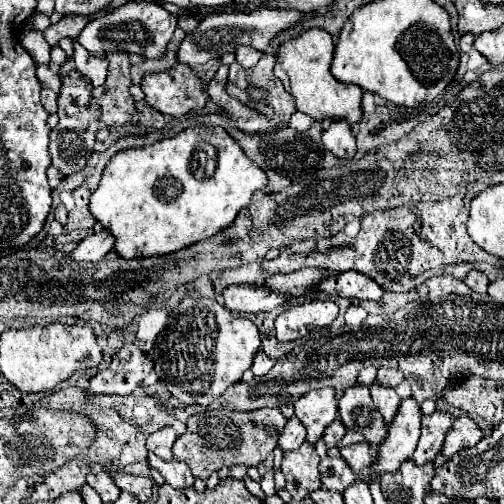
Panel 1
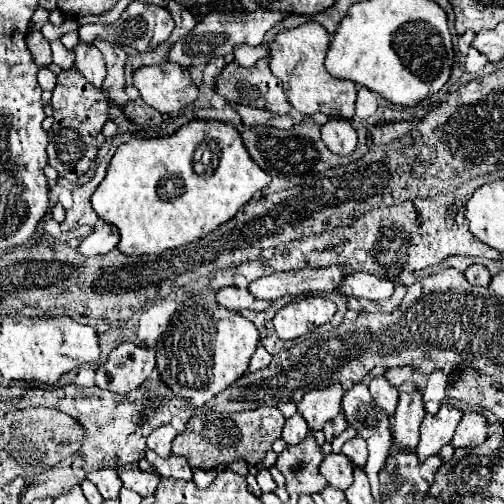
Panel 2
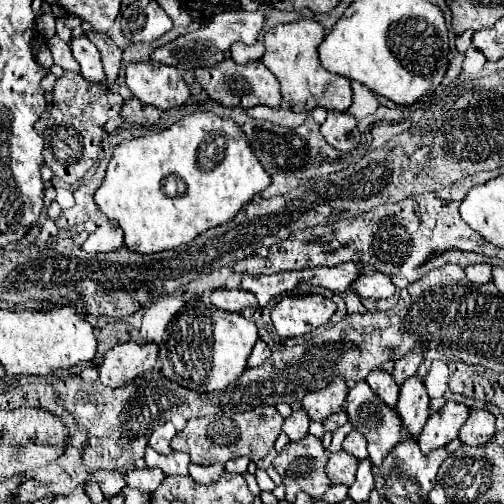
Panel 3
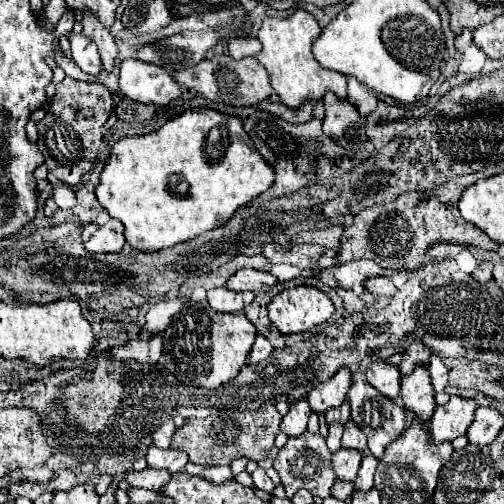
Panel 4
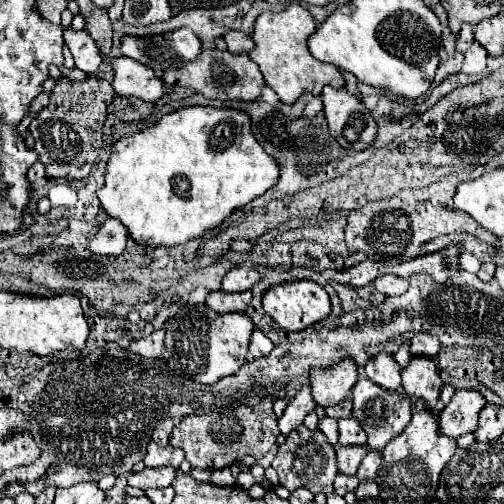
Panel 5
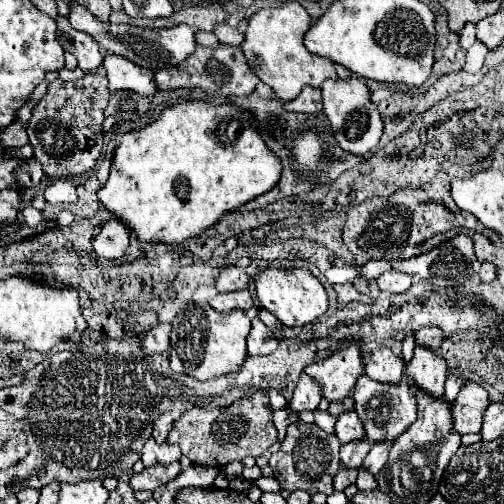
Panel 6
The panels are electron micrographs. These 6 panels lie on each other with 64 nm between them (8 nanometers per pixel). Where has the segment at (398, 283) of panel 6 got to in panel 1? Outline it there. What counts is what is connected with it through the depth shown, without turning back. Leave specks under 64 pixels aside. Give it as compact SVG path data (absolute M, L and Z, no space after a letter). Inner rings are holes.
M348 270L324 280L320 284L320 292L330 296L356 298L356 300L382 300L386 290L380 284L376 284L372 278L364 276L362 272Z

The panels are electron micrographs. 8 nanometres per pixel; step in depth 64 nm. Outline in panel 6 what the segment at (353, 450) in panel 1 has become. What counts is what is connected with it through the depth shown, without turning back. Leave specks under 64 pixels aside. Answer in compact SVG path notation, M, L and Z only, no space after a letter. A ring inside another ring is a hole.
M354 410L342 412L342 414L338 416L338 422L336 422L336 436L340 438L342 444L364 438L364 426L360 424L360 418L356 416Z

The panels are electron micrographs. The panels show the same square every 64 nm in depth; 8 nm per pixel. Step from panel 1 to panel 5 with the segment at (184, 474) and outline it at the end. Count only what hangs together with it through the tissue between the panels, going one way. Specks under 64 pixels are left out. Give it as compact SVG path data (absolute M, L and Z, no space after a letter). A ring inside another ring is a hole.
M150 442L146 448L146 456L144 456L144 464L146 466L180 466L180 462L184 460L184 452L178 448L172 448L170 444L160 448L156 442Z

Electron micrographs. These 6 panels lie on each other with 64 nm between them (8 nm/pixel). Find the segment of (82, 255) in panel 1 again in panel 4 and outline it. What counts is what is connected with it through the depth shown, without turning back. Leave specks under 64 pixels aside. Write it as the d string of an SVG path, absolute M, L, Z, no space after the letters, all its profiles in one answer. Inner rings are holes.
M108 220L104 226L98 228L96 234L84 244L88 252L120 252L120 248L126 244L124 240L124 226L120 220Z

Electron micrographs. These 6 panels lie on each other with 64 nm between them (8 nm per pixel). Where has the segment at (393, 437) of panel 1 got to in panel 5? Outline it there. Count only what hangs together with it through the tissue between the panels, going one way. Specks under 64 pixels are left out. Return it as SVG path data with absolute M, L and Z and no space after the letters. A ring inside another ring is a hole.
M412 356L410 364L402 370L402 388L408 398L422 398L426 400L428 408L436 410L440 400L440 368L436 366L434 358L428 356Z

